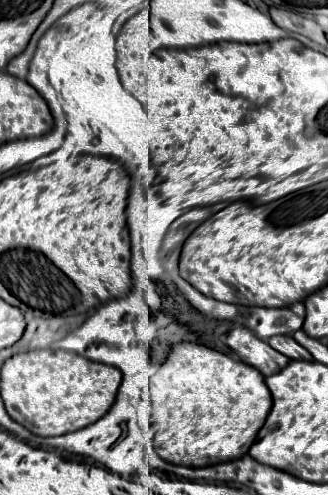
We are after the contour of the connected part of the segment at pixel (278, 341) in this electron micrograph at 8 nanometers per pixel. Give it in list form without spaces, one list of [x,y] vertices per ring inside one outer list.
[[[276,335],[268,341],[276,351],[280,351],[282,355],[286,355],[288,359],[302,359],[302,361],[312,361],[312,355],[294,341],[294,337],[290,335]]]

